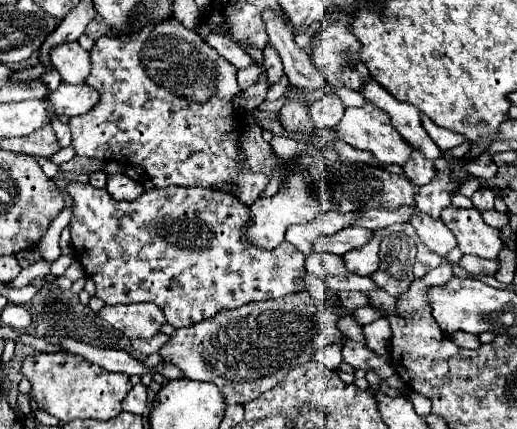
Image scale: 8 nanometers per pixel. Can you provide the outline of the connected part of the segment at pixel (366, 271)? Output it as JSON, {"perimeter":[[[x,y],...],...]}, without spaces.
{"perimeter":[[[390,226],[390,228],[382,228],[376,230],[374,238],[364,244],[362,248],[356,248],[354,252],[344,254],[344,264],[350,272],[358,274],[358,276],[372,276],[378,268],[380,268],[380,238],[388,236],[390,232],[398,232],[398,226]]]}

